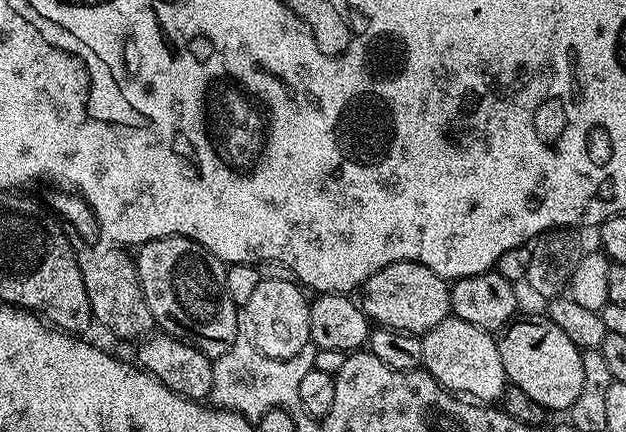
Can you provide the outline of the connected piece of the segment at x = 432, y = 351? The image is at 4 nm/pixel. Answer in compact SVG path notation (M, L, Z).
M450 317L439 321L435 329L422 335L421 344L424 370L449 391L485 405L492 404L504 396L507 380L503 361L499 361L497 339L490 332L479 329L479 325L471 325L471 321Z

